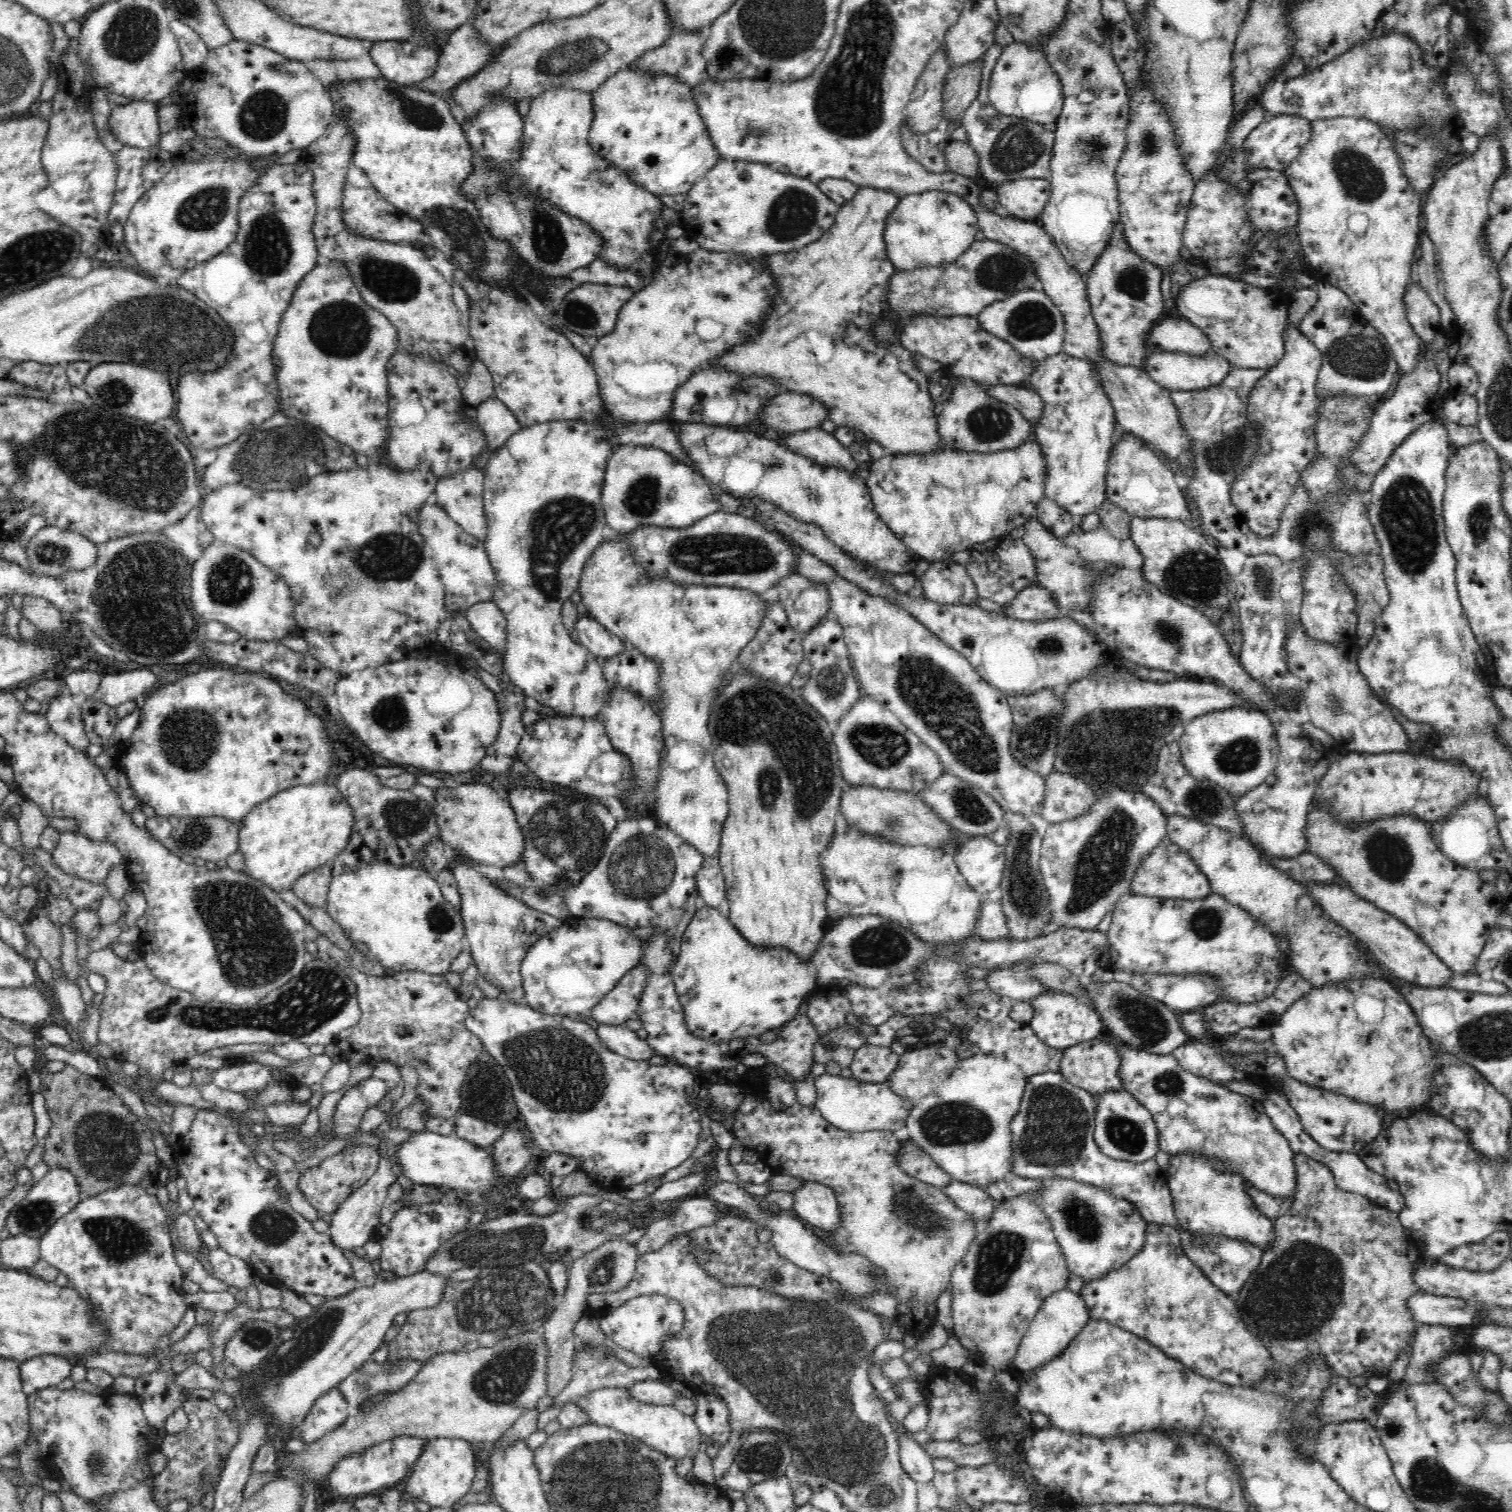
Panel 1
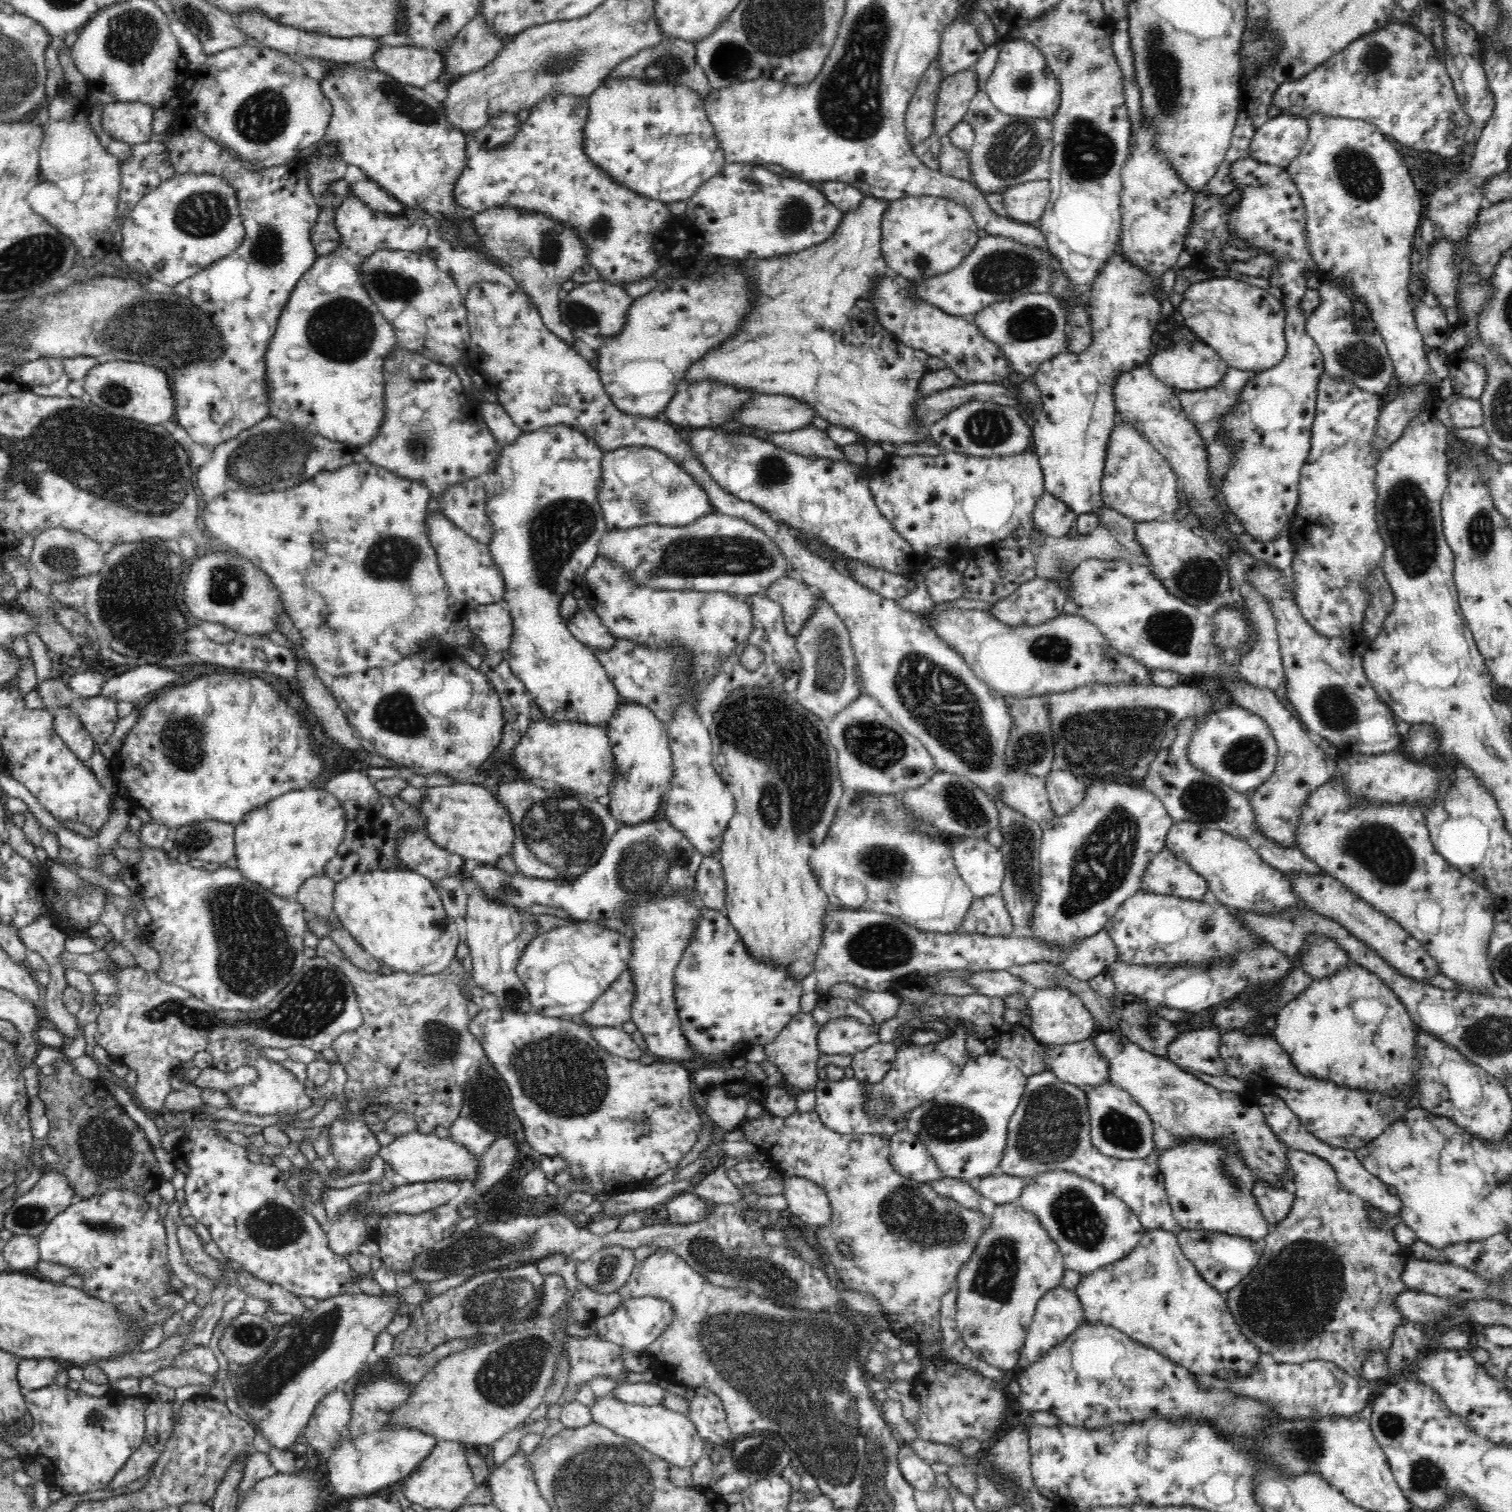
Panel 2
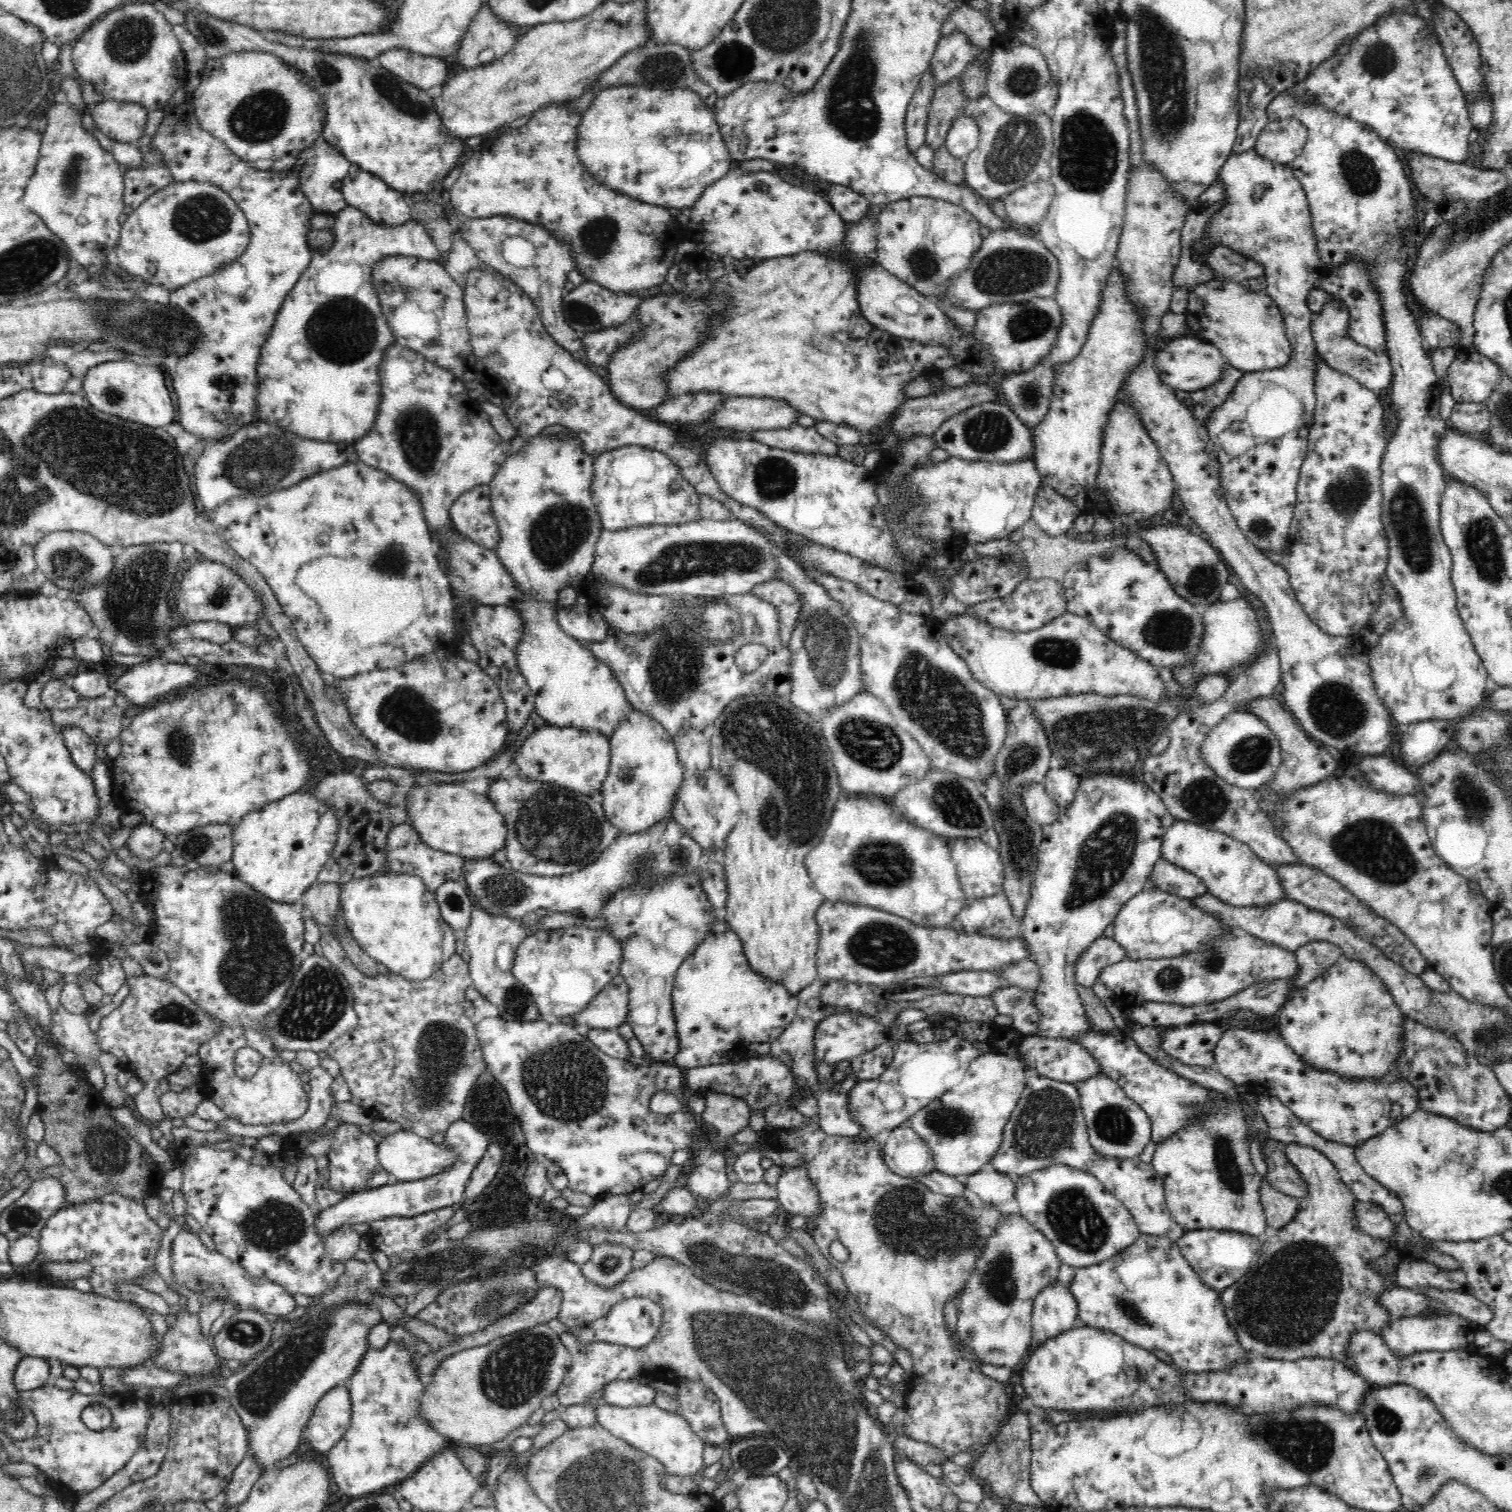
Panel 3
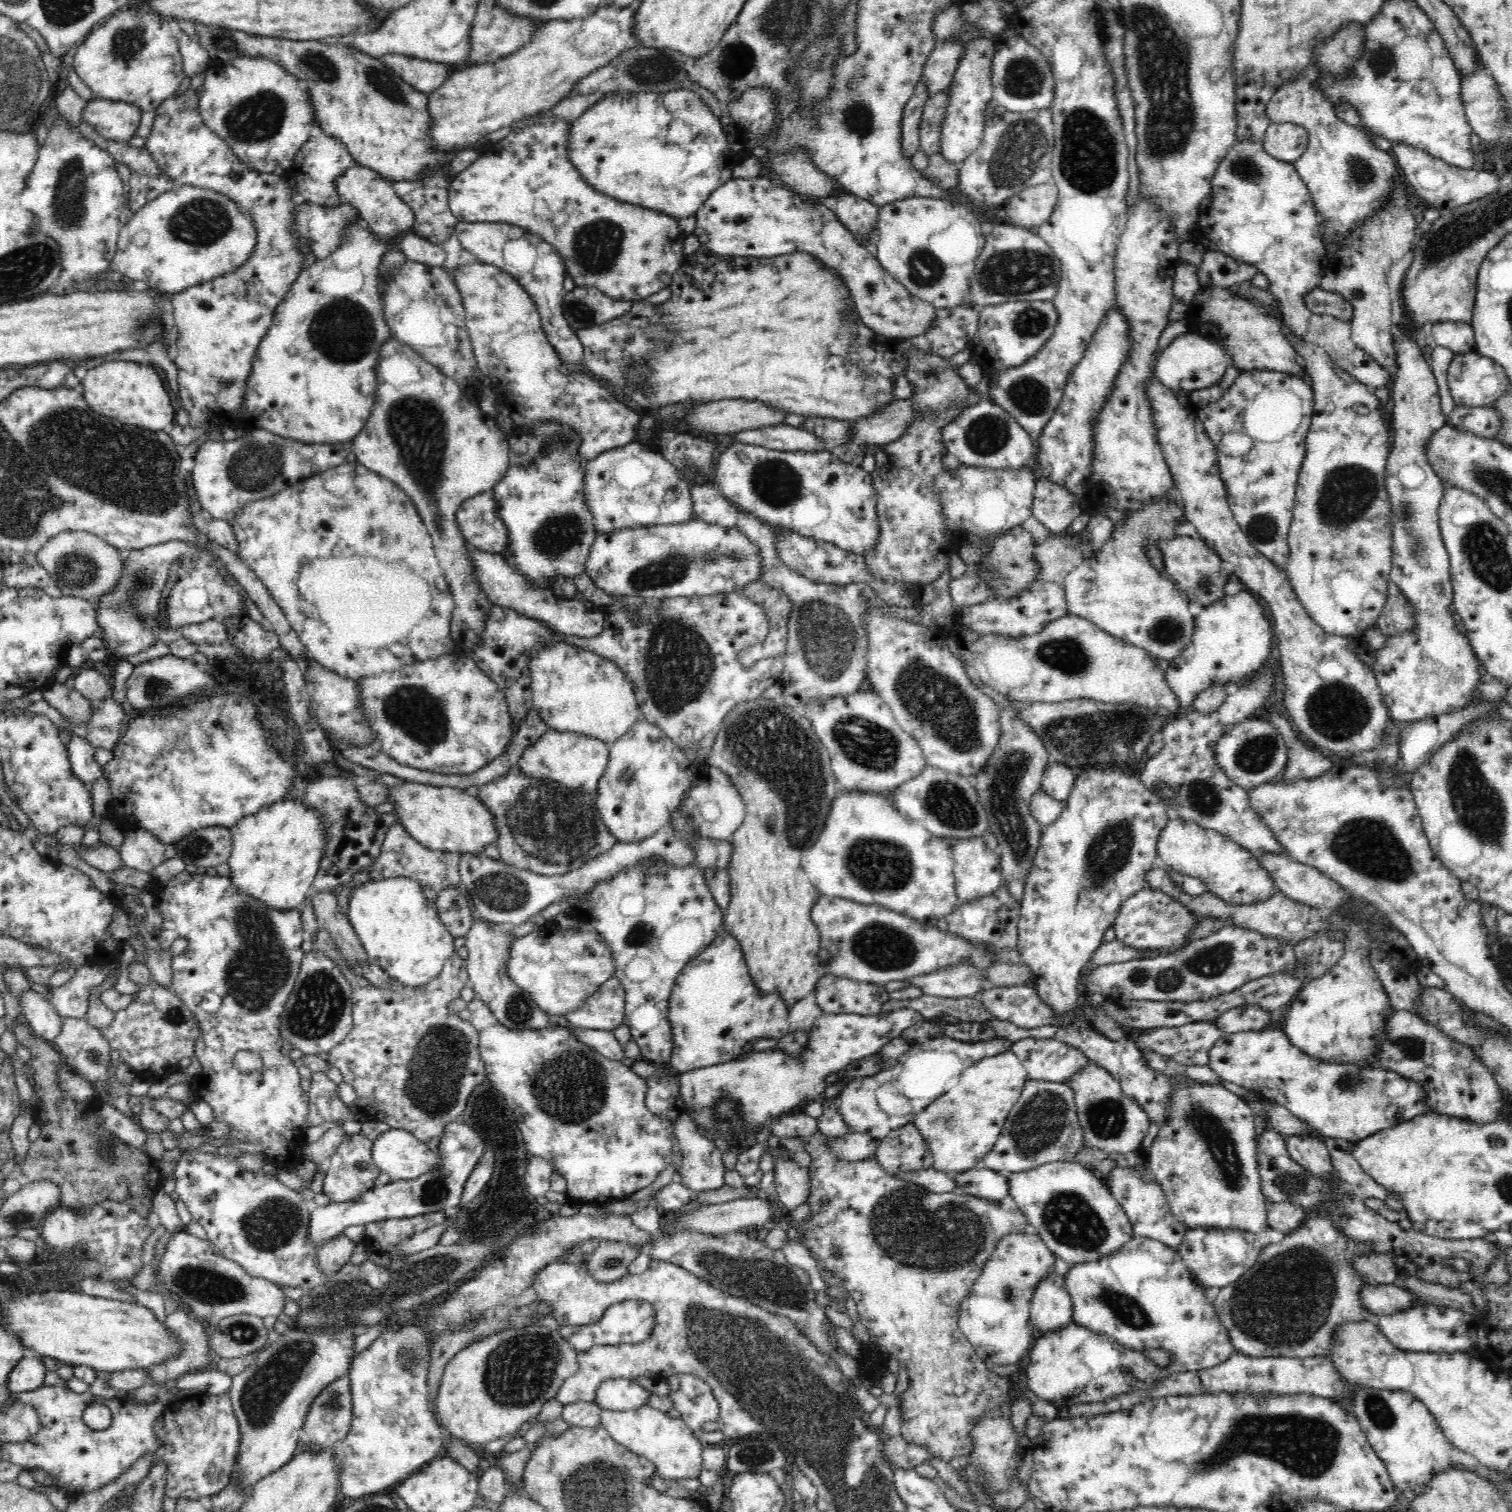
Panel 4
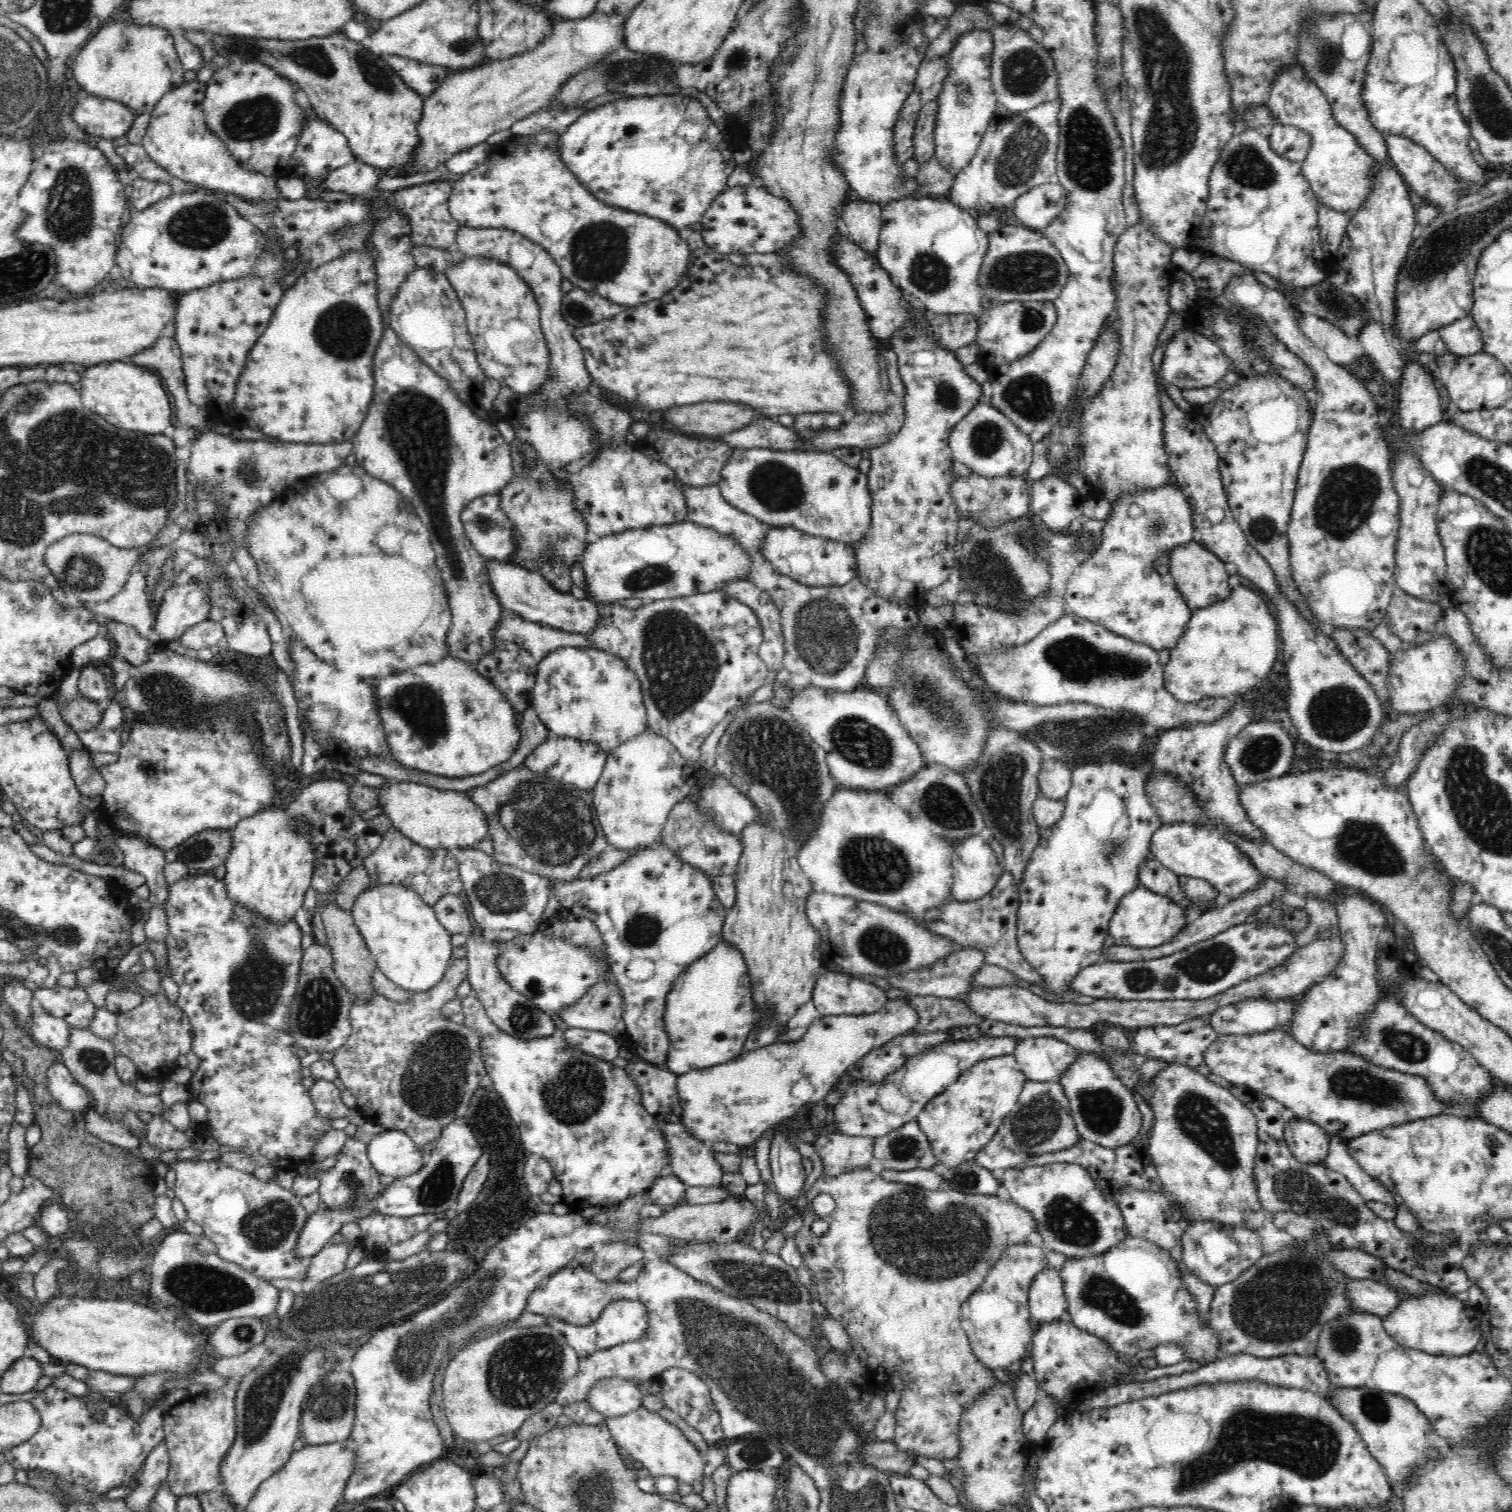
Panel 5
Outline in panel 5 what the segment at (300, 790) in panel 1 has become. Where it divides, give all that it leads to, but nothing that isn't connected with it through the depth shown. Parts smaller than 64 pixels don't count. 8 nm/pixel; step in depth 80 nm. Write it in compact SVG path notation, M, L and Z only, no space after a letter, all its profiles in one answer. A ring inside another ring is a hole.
M290 805L285 806L284 809L270 807L254 814L254 816L239 820L232 833L233 845L230 854L224 862L226 873L223 881L229 899L238 906L243 906L257 916L261 916L270 924L286 924L295 918L299 910L304 909L306 903L304 898L313 877L314 851L311 835L310 832L303 834L299 828L295 827L296 823L293 818L296 815L304 816L296 808L294 811L290 811L290 808L293 807Z

